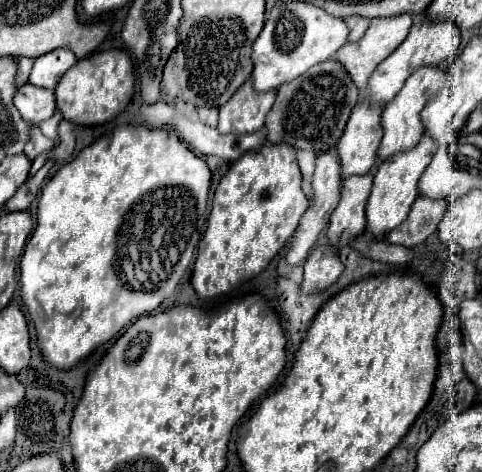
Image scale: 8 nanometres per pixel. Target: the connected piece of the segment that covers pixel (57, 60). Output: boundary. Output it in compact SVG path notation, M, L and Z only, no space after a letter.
M68 49L50 51L50 53L46 53L46 55L42 55L42 57L38 57L34 61L34 67L32 67L32 73L30 73L30 83L36 85L36 87L44 87L44 89L54 91L56 85L58 85L58 81L62 79L62 75L76 61L78 59Z

